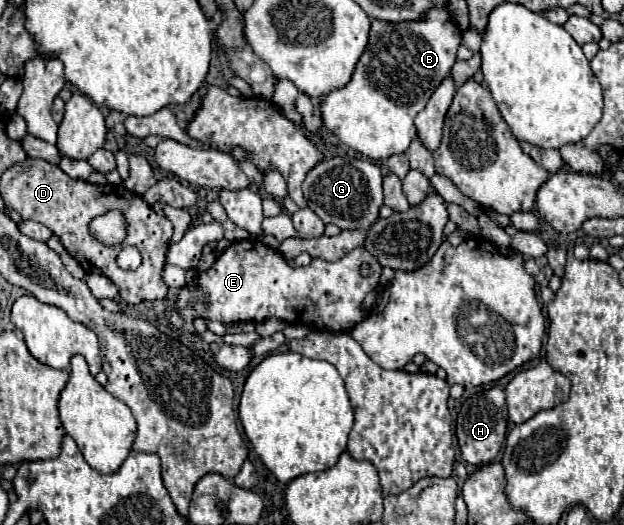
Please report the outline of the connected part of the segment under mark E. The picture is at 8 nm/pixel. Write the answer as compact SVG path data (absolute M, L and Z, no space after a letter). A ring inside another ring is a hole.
M246 239L246 241L234 241L230 243L222 255L216 257L214 265L208 271L202 271L192 287L182 287L178 297L176 297L176 309L180 317L188 323L194 323L194 319L210 319L210 321L220 321L220 323L244 323L244 321L254 321L262 323L270 317L284 319L290 325L304 325L316 331L350 331L356 323L362 321L362 299L368 291L374 291L380 279L382 267L378 261L366 251L366 249L354 249L340 261L324 261L324 259L312 259L310 265L306 267L290 267L290 263L272 247L264 245L262 241L256 239ZM368 263L372 273L364 277L360 273L362 265Z

